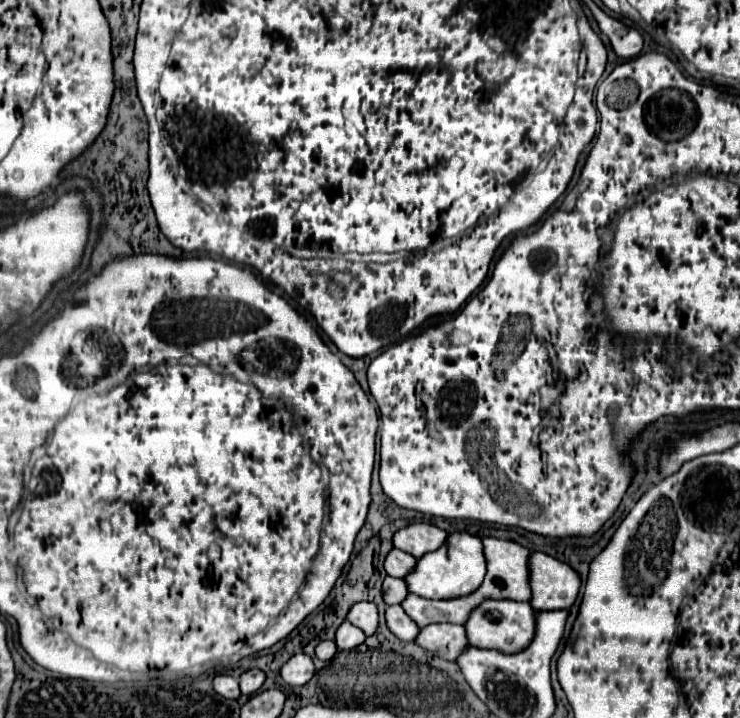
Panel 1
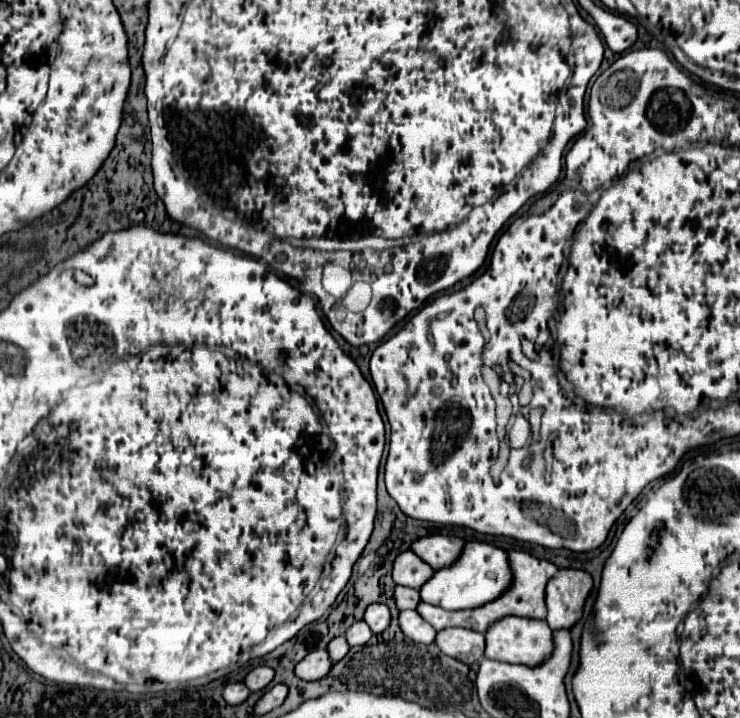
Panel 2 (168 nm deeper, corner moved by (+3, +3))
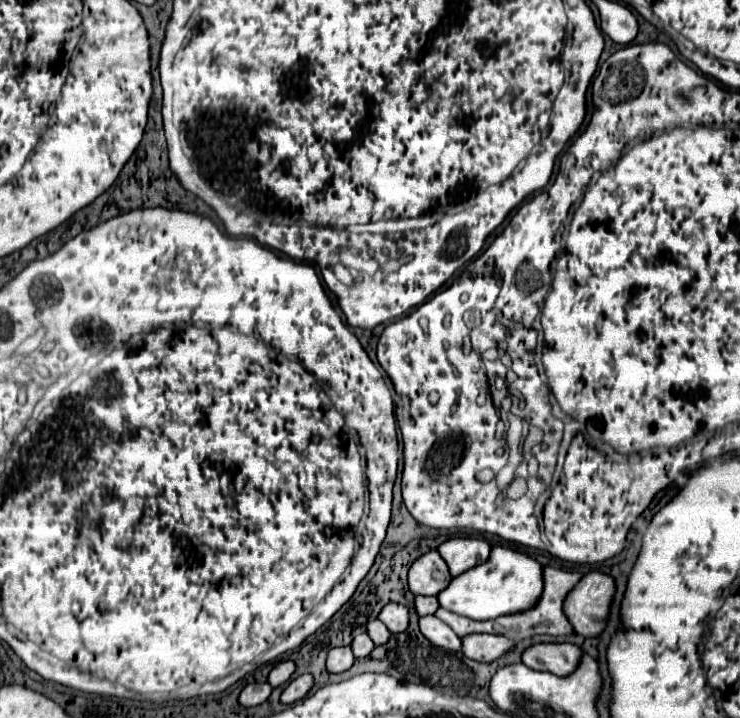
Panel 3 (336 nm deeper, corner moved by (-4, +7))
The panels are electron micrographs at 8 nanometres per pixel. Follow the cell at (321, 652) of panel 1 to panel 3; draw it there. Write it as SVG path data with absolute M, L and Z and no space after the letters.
M361 634L361 636L357 636L353 640L353 654L355 654L355 658L369 656L373 652L373 648L375 648L375 644L373 644L373 640L367 634Z

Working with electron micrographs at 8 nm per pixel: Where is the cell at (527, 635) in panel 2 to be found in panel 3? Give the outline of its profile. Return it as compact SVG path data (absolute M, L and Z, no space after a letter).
M563 642L563 644L535 644L523 652L523 664L541 670L541 672L551 672L555 676L569 676L577 670L581 662L583 650L575 644Z

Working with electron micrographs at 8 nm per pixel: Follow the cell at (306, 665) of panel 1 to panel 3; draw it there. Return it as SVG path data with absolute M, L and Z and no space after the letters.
M341 646L341 648L333 648L327 656L327 670L331 674L339 674L339 672L345 672L353 666L355 662L355 656L353 656L353 650L351 646Z

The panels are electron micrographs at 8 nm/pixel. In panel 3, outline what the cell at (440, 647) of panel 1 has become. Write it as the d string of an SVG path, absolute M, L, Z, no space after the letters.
M469 634L463 638L463 654L475 662L495 662L513 648L513 640L495 634Z

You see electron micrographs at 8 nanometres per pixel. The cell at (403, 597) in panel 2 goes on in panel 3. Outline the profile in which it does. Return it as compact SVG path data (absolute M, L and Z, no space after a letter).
M417 596L415 598L415 608L417 608L419 616L431 616L431 614L437 612L439 602L433 596Z

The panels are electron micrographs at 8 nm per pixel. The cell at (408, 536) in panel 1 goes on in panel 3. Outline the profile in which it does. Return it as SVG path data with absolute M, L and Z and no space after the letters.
M453 538L443 542L437 552L447 562L451 576L459 576L489 558L491 546L479 538Z

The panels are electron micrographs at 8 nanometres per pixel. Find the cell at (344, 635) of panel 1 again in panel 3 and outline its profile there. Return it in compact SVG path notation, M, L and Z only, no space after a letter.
M373 620L373 622L369 622L369 626L367 626L367 634L371 636L371 640L373 640L377 646L387 644L389 638L391 638L391 632L387 630L387 626L385 626L381 620Z

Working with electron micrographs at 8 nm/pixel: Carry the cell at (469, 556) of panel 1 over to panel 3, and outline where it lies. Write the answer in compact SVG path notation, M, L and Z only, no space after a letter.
M493 546L487 562L471 568L469 572L451 580L449 588L441 592L439 604L445 610L467 616L471 620L493 620L499 616L521 614L531 610L543 592L543 568L539 562L529 558L523 552Z

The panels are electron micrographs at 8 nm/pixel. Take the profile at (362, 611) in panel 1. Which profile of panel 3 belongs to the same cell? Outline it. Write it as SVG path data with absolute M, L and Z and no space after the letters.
M387 604L387 606L381 610L379 620L381 620L393 634L399 634L399 632L405 632L407 626L409 626L409 610L407 610L407 606L403 606L403 604Z

